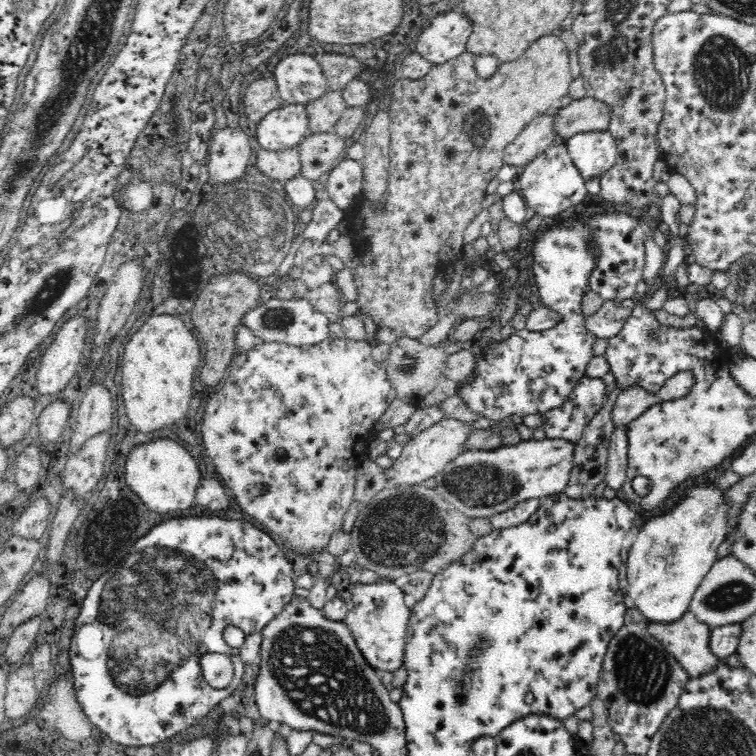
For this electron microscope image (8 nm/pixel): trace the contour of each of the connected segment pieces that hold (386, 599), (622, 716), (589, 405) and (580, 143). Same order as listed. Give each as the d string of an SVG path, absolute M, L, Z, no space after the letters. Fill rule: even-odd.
M383 579L371 584L358 583L352 587L352 599L344 623L354 635L354 640L369 665L375 669L393 672L403 665L405 642L411 608L404 603L404 591L394 580Z
M636 607L627 609L624 624L609 642L597 684L597 696L606 706L610 728L617 734L617 739L624 743L627 753L638 755L648 752L656 730L660 728L670 710L676 709L684 684L690 680L690 675L680 666L676 657L647 631L647 623L648 620Z
M586 375L576 382L574 390L554 410L541 414L546 419L546 439L563 439L576 443L584 434L586 426L600 412L606 398L606 384L600 378Z
M608 131L580 132L563 143L586 181L603 175L616 162L616 140Z

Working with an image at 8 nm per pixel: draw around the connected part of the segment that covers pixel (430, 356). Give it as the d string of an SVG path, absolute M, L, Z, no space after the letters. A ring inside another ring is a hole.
M397 337L390 344L390 352L384 361L384 369L398 399L413 404L417 403L438 384L438 378L443 374L447 359L444 349L447 344L448 340L443 340L435 345L426 346L419 339L408 337Z

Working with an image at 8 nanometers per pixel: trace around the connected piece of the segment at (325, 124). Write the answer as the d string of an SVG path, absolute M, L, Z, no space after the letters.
M329 89L326 96L306 104L309 133L333 132L335 124L348 106L338 90Z

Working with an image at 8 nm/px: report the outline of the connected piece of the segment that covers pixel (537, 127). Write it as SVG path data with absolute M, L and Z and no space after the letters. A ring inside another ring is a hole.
M543 113L533 118L504 149L503 162L519 169L542 154L558 140L553 129L554 116Z

